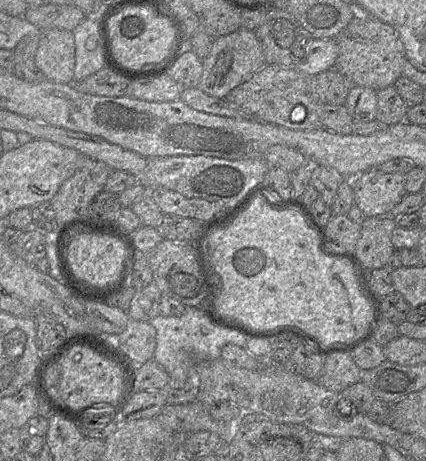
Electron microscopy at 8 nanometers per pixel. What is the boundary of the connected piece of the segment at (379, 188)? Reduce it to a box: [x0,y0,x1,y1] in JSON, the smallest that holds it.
[352,169,406,218]

